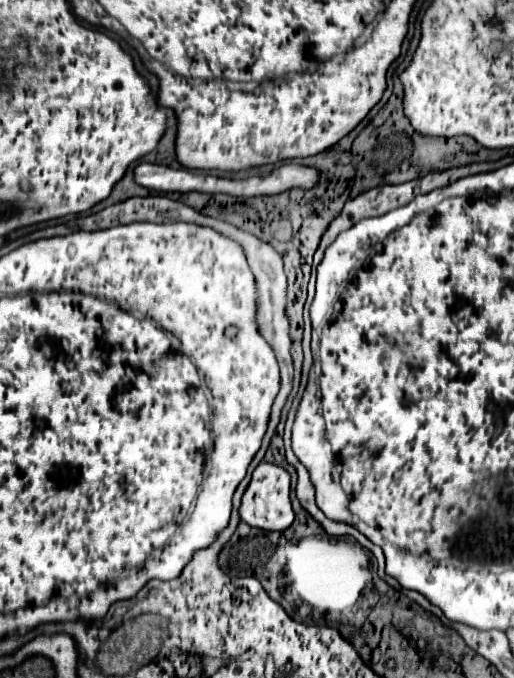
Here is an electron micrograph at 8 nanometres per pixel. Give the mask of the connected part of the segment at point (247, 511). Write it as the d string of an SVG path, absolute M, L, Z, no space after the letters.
M260 463L254 469L252 481L242 497L240 517L252 527L266 529L266 531L284 531L294 521L294 509L290 503L290 473L274 463Z

